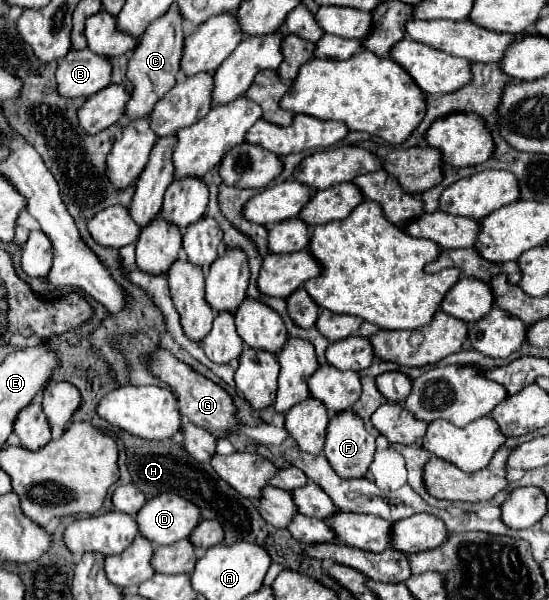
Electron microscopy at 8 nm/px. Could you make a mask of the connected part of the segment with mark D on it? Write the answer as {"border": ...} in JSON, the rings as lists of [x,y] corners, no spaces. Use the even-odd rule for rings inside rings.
{"border":[[[160,494],[150,498],[136,516],[140,536],[158,546],[188,538],[198,520],[200,512],[196,506],[176,494]]]}

